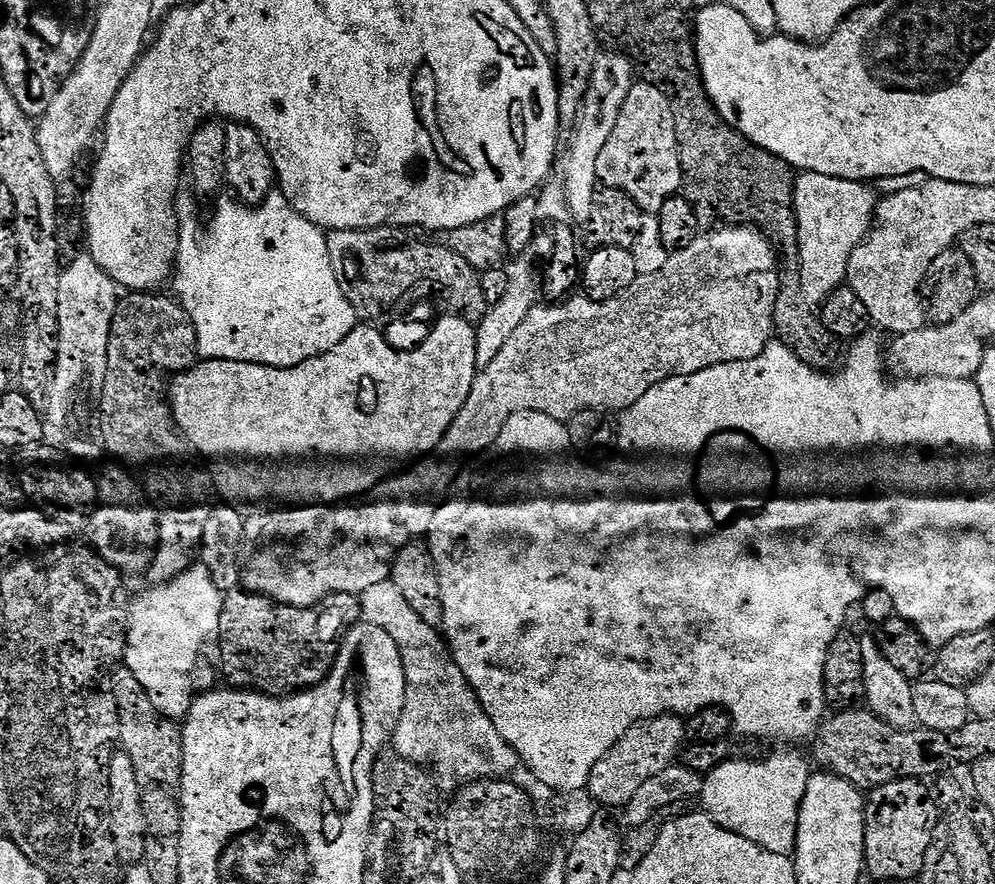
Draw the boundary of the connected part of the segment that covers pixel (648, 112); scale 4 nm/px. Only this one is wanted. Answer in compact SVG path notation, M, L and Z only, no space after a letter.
M636 82L633 85L629 92L629 97L626 98L625 106L623 106L621 114L618 115L617 126L614 128L613 134L610 135L609 141L606 142L606 146L603 147L602 152L598 155L597 178L601 185L617 188L626 194L630 194L630 198L634 198L636 205L638 205L645 214L659 214L666 201L672 196L677 195L677 193L681 191L684 183L683 170L680 165L680 143L676 137L676 113L672 101L669 100L668 95L660 88L657 88L655 84L651 82L643 83L644 84L642 84L642 82Z

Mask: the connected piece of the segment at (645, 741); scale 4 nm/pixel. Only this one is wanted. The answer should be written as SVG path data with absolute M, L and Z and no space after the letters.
M656 716L636 724L615 743L606 757L598 762L590 774L587 793L600 803L601 807L613 810L623 808L635 792L649 778L654 778L679 759L687 738L685 721L678 716Z

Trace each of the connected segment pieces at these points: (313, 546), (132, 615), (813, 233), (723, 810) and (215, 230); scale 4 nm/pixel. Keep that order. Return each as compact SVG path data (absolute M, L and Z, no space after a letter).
M705 231L703 234L697 236L694 242L690 242L690 246L671 253L666 266L662 266L662 270L658 270L658 274L637 275L636 281L630 286L626 286L626 290L622 290L622 294L618 294L614 298L610 298L609 300L588 299L587 301L573 304L569 304L567 301L564 303L548 302L544 304L546 305L545 308L543 306L532 308L530 314L526 314L526 322L522 322L522 326L518 326L518 330L514 330L514 334L507 340L506 346L502 346L502 350L498 350L498 354L494 354L491 362L483 365L477 371L476 381L470 390L470 398L466 398L462 410L458 410L458 418L454 418L450 430L446 430L446 434L442 438L438 449L439 455L435 458L421 459L417 463L420 465L397 488L389 490L388 496L392 500L365 499L363 502L288 506L283 510L276 510L280 512L264 512L261 516L252 517L249 515L244 522L244 544L242 548L246 555L240 561L241 585L249 592L256 592L260 596L270 598L276 604L285 604L291 608L309 608L326 598L330 598L334 594L359 596L360 593L370 590L370 586L375 586L378 582L391 577L392 561L403 547L414 540L427 537L428 532L432 528L437 508L440 507L445 497L449 495L448 487L451 486L452 479L454 479L453 484L457 479L456 464L452 461L455 456L472 456L475 452L484 451L484 453L487 453L495 445L502 426L506 426L506 422L515 412L541 412L561 422L571 420L574 414L578 414L584 408L601 408L603 412L620 414L623 413L624 409L634 406L634 402L638 402L638 398L642 398L642 394L646 394L646 390L658 386L658 382L668 380L672 376L689 376L698 370L706 370L710 366L758 358L758 354L762 354L771 343L775 333L773 316L776 309L779 286L780 272L778 270L778 259L770 252L768 244L764 242L762 236L757 235L757 232L719 231L712 233Z
M196 562L172 580L157 583L136 601L127 605L128 630L122 648L122 660L133 672L149 695L150 702L169 720L180 722L187 716L192 701L202 692L209 691L217 683L220 663L220 615L224 593L214 586L204 565Z
M800 172L795 177L793 206L800 241L802 293L813 306L823 304L848 278L850 254L872 231L876 218L878 195L871 183L846 178L830 178L826 174Z
M772 752L768 760L739 760L733 758L704 776L704 791L698 800L703 811L715 818L726 830L754 842L757 848L765 848L774 854L789 855L796 847L800 803L806 794L810 767L796 752Z
M273 190L262 203L249 206L235 198L224 200L216 208L212 221L204 225L200 216L196 213L195 199L181 199L176 205L176 218L178 221L178 250L176 251L176 266L174 275L170 280L170 288L175 299L186 310L186 314L194 322L194 330L198 334L198 353L206 360L229 360L230 362L250 362L251 364L265 364L275 368L293 368L310 358L324 356L346 334L350 334L358 327L356 320L357 305L346 298L342 286L338 282L338 274L334 274L334 266L330 262L330 250L328 249L328 238L325 229L319 228L314 222L310 222L284 197L283 192Z

